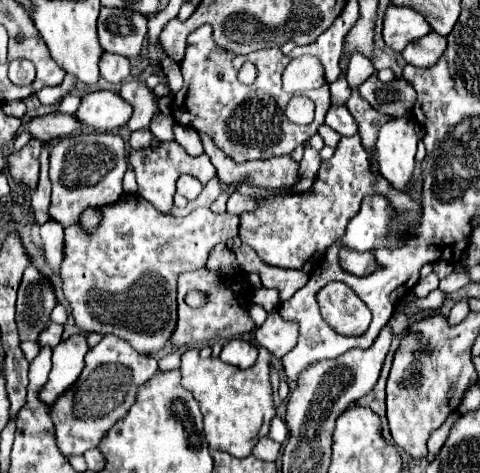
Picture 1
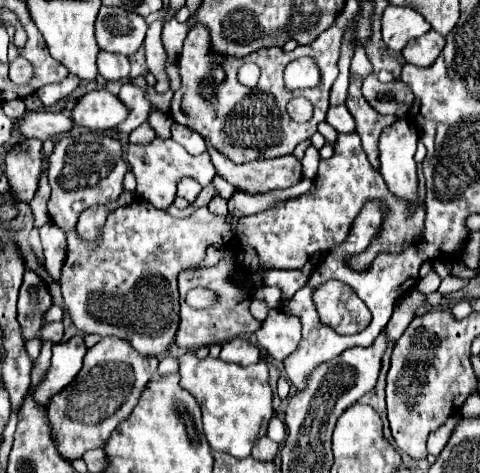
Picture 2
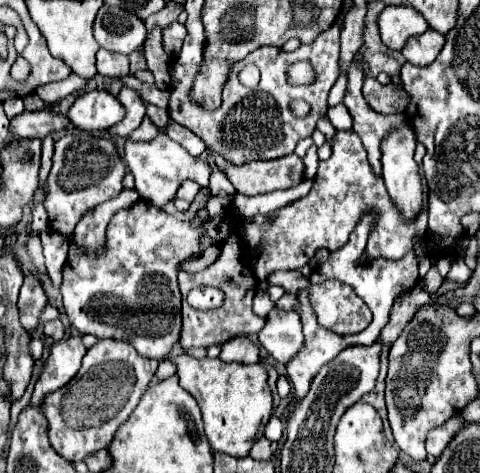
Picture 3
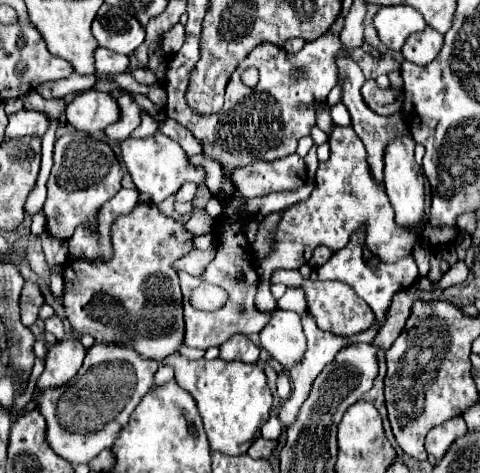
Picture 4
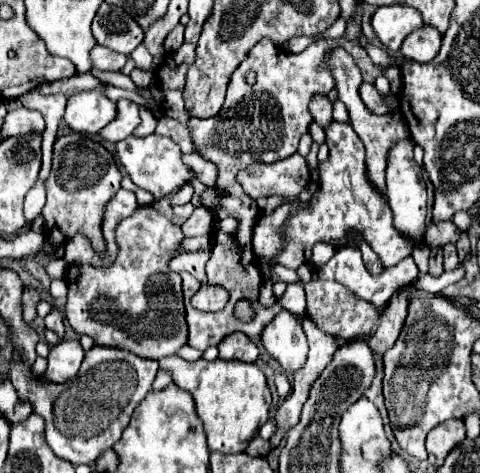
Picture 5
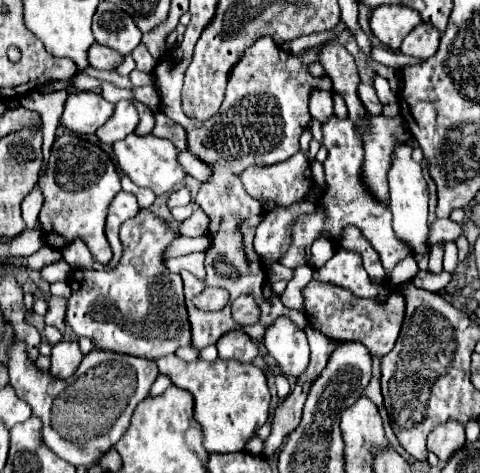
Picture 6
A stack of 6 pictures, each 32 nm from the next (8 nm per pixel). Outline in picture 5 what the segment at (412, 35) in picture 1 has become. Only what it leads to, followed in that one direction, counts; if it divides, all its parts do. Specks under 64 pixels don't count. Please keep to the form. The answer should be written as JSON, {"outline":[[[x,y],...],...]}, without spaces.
{"outline":[[[380,6],[372,16],[374,34],[390,50],[398,50],[402,40],[420,26],[424,26],[422,16],[410,6]]]}

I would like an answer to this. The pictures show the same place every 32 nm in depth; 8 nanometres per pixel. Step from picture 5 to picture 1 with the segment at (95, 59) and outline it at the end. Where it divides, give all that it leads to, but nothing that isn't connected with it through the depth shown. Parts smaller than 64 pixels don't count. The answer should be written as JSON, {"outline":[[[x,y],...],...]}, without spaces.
{"outline":[[[104,52],[100,56],[100,76],[110,84],[120,84],[130,76],[130,60],[118,54]]]}

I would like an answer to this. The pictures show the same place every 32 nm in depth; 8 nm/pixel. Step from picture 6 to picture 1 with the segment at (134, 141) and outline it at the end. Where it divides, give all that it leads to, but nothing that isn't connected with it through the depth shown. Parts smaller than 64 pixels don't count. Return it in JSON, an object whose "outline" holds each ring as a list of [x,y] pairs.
{"outline":[[[170,140],[170,142],[158,142],[158,146],[150,146],[150,148],[142,148],[142,150],[130,150],[128,162],[132,164],[132,170],[136,172],[136,182],[138,182],[138,194],[148,200],[156,210],[170,214],[172,208],[172,198],[176,192],[176,180],[182,174],[192,174],[204,186],[214,178],[216,170],[210,162],[207,154],[200,154],[200,156],[190,156],[178,142]]]}

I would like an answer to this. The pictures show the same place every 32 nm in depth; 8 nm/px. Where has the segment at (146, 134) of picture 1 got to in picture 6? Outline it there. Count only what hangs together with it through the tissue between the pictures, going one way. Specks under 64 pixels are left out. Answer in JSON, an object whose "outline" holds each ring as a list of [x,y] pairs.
{"outline":[[[132,100],[132,104],[136,104],[136,110],[138,110],[138,116],[140,116],[140,122],[136,126],[136,134],[138,136],[144,136],[144,134],[150,134],[152,128],[154,128],[154,116],[152,116],[152,110],[148,106],[144,106],[142,102],[138,100]]]}

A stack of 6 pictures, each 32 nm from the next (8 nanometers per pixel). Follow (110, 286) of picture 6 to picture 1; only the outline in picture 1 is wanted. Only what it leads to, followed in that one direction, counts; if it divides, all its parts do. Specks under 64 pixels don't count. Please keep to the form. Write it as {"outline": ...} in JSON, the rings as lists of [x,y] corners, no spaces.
{"outline":[[[130,194],[128,200],[102,208],[102,222],[92,236],[84,234],[78,224],[64,230],[64,260],[62,260],[62,290],[68,300],[72,318],[82,332],[114,334],[132,344],[140,354],[156,354],[164,350],[172,338],[178,320],[176,278],[180,272],[205,267],[208,250],[238,234],[238,218],[232,214],[214,214],[208,208],[198,208],[186,218],[164,216],[156,212],[142,196]]]}

